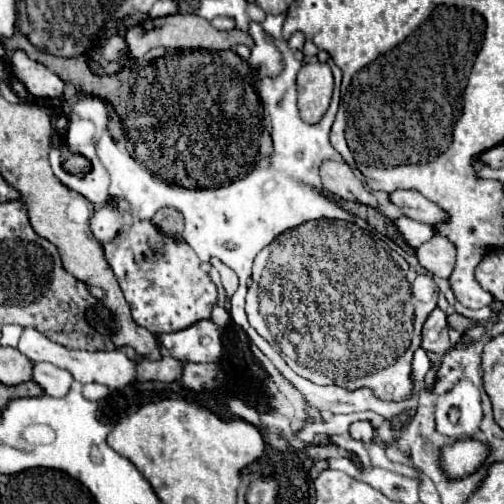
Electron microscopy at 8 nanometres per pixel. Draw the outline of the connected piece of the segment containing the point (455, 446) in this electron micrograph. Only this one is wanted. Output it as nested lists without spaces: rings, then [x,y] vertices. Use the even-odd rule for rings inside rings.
[[[461,438],[439,450],[439,466],[449,480],[461,480],[477,472],[491,454],[489,446],[475,438]]]

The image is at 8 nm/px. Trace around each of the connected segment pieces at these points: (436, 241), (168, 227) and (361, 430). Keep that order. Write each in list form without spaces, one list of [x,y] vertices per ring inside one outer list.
[[[435,234],[429,242],[421,244],[415,250],[419,264],[439,278],[449,278],[455,266],[455,246],[445,236]]]
[[[173,208],[159,210],[159,212],[155,214],[155,218],[153,218],[153,224],[155,224],[161,232],[169,234],[171,238],[175,238],[175,240],[181,238],[181,232],[183,232],[183,216],[181,216],[181,212],[177,212],[177,210],[173,210]]]
[[[361,422],[353,424],[349,432],[351,432],[351,438],[361,440],[361,442],[371,442],[371,436],[373,436],[373,428],[371,426],[361,426]]]

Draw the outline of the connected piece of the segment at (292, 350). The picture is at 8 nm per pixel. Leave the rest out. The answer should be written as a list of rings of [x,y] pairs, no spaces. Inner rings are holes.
[[[301,224],[271,242],[271,256],[263,268],[259,292],[257,286],[249,284],[245,312],[259,336],[267,342],[273,336],[273,348],[299,376],[315,384],[335,384],[349,390],[371,388],[381,400],[403,400],[413,388],[411,362],[415,350],[421,346],[421,326],[435,308],[433,300],[425,304],[413,296],[411,284],[415,276],[403,256],[393,252],[387,244],[377,242],[359,226]],[[255,292],[259,310],[253,300]]]

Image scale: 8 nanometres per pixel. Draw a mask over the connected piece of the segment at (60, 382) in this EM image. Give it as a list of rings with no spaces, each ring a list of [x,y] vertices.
[[[47,362],[33,364],[33,380],[53,398],[63,398],[75,382],[67,370],[61,370]]]

